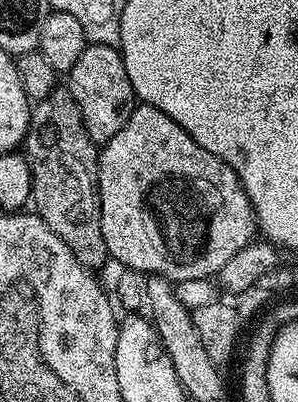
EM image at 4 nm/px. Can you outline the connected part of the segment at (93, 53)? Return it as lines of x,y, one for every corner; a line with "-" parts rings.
88,43
66,79
73,101
77,101
77,109
81,109
89,137
96,145
108,143
123,128
125,121
129,121
137,106
129,73
125,73
123,52
118,47

